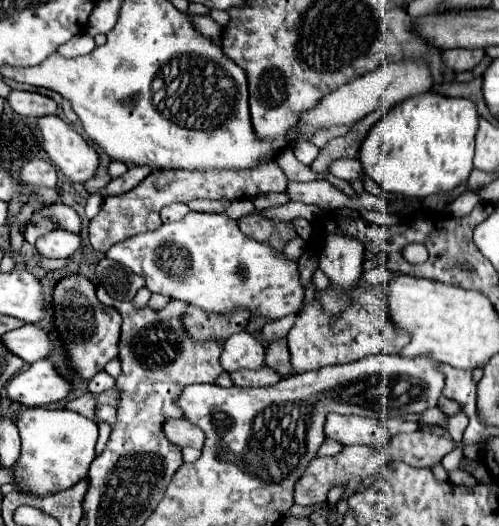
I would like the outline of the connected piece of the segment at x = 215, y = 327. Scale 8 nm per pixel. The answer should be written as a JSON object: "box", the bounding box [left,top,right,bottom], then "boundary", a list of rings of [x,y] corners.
{"box":[182,305,250,343],"boundary":[[[192,305],[182,313],[182,325],[196,343],[204,343],[204,341],[224,343],[230,335],[244,331],[248,319],[250,319],[248,313],[234,313],[232,317],[220,317],[204,309],[200,311]]]}

